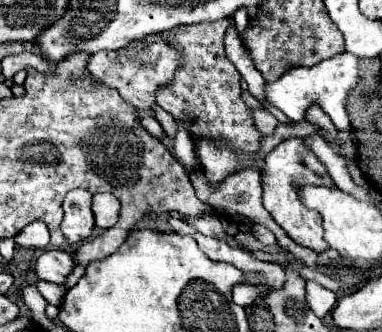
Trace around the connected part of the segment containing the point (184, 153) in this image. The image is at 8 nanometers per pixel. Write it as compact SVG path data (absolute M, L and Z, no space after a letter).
M178 122L178 134L174 138L174 156L186 166L186 168L194 168L196 162L196 154L194 154L194 142L190 138L190 134L184 130L184 126Z

